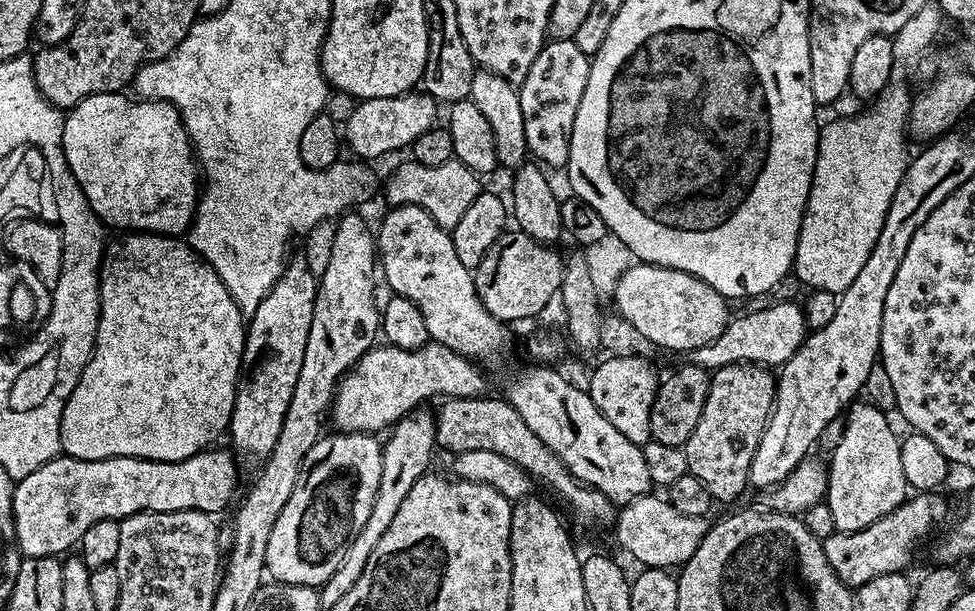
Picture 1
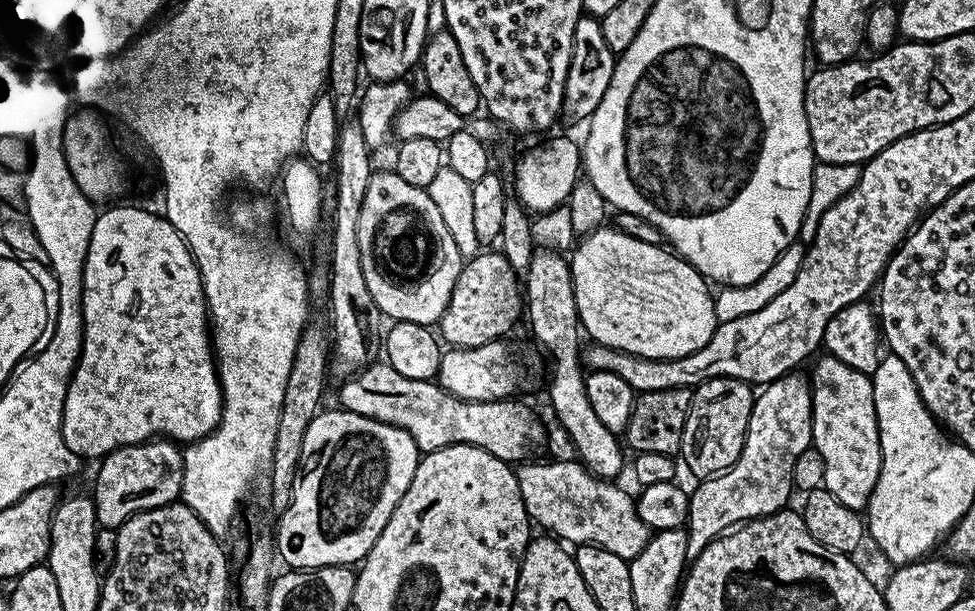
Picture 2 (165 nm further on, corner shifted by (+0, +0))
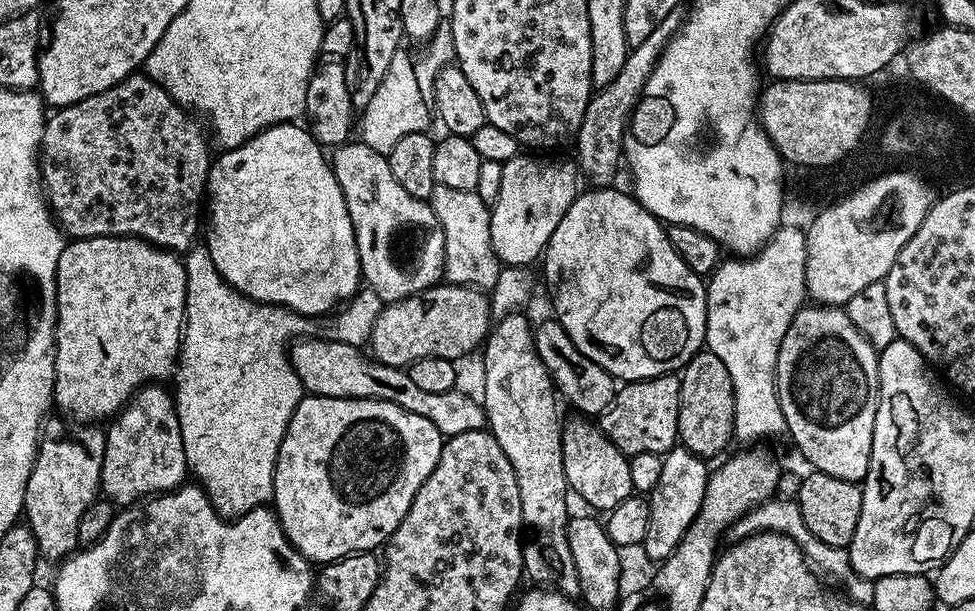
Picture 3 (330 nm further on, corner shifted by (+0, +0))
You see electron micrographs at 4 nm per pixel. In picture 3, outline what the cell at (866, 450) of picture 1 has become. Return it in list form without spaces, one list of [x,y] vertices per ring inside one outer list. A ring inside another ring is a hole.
[[[805,306],[797,312],[778,350],[776,393],[787,435],[792,435],[797,450],[812,463],[811,467],[834,478],[863,481],[870,466],[874,418],[880,401],[880,358],[843,307]]]

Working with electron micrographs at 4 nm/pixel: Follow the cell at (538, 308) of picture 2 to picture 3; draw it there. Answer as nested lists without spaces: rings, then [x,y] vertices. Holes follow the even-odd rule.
[[[576,419],[580,420],[572,420],[569,424],[567,421],[563,425],[562,458],[565,460],[566,482],[568,483],[569,489],[575,495],[577,492],[590,507],[611,510],[614,506],[618,506],[618,502],[626,502],[626,498],[633,495],[628,457],[625,456],[622,450],[618,450],[618,446],[614,446],[614,442],[610,442],[610,438],[606,438],[606,434],[600,431],[599,427],[591,419]]]

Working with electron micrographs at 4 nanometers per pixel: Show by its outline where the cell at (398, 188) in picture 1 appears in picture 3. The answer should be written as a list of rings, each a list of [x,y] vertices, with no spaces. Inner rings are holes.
[[[437,184],[432,192],[430,203],[434,214],[438,214],[438,222],[442,226],[442,234],[446,238],[446,254],[444,255],[444,276],[447,283],[461,284],[467,288],[492,290],[502,267],[496,258],[496,252],[490,242],[489,205],[482,202],[476,191],[450,190],[450,186]]]

